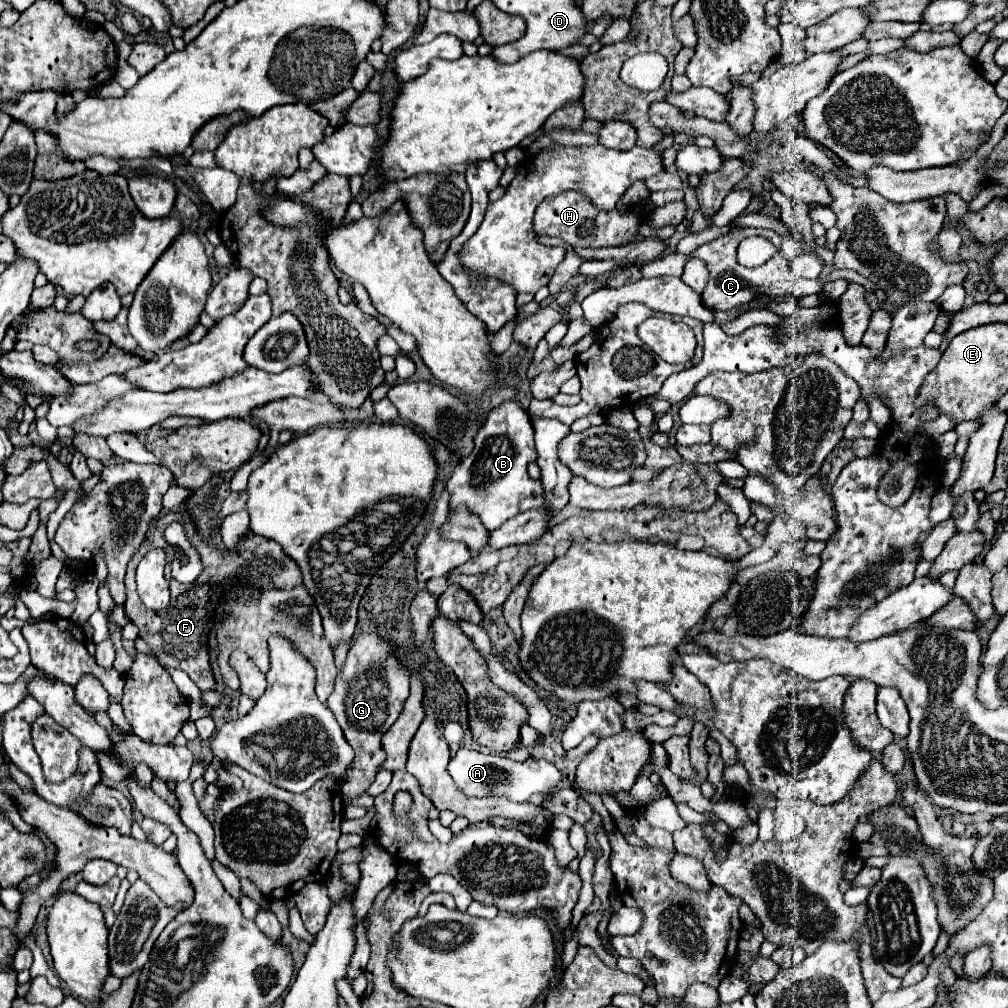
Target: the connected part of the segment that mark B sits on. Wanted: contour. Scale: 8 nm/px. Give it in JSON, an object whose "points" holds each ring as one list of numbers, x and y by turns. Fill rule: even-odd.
{"points":[[504,401,502,405,492,409,486,425,474,439,474,451,466,459,462,459,448,481,448,489,452,493,450,507,454,509,456,505,466,505,490,531,522,511,542,507,542,483,530,479,526,471,528,463,536,461,532,433,534,429,530,417,520,403]]}

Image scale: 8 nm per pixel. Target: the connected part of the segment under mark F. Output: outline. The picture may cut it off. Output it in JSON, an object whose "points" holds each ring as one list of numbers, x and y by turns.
{"points":[[172,513,162,515,156,521,156,527,150,529,142,547,136,551,136,555,128,563,128,571,126,571,126,595,128,595,128,599,124,603,124,611,126,611,128,619,140,629,140,637,156,653,156,659,160,661,160,665,182,669,200,687,200,691,210,691,210,689,214,689,216,683,214,683,214,675,212,675,212,669,208,663,208,651,206,651,208,649,208,637,206,635,216,625,214,609,218,607,218,599,222,595,228,599,230,595,234,595,240,589,250,589,250,591,260,591,262,587,292,589,292,587,302,583,302,573,300,573,298,565,286,553,282,553,282,547,270,539,264,539,264,537,250,533,240,543,238,549,216,551,216,549,208,547,202,541,202,537,198,537,198,533,196,533,196,547,198,547,198,553,202,555,202,561,204,561,204,573,200,575,200,579,196,579,190,585,181,584,182,599,170,601,170,605,166,609,150,611,142,605,142,601,136,593,134,575,136,575,138,559,142,555,146,555,150,549,166,549,166,541,164,541,162,533,172,521,182,521,182,525,190,533,190,527,194,527,194,519,186,513,178,513,178,517,180,519,172,519]]}

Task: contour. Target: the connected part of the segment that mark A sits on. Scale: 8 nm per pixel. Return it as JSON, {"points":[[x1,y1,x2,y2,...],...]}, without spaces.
{"points":[[460,747,458,753,450,759,448,771,450,771,454,783,470,797,472,795,484,797,488,793,498,793,498,795,506,795,514,803,524,803,534,793,542,793,542,795,554,793,554,789,558,785,562,785,562,773,552,763,548,763,544,759,530,757,524,763,516,763,516,761,510,761,500,755,480,753,480,751,466,749,466,747]]}

